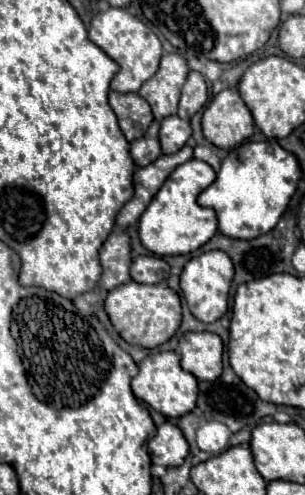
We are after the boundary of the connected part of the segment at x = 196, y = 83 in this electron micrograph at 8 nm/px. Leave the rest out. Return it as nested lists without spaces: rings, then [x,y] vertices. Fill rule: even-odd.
[[[189,72],[187,82],[181,88],[179,114],[183,120],[189,120],[197,110],[201,110],[207,102],[207,84],[199,72]]]

